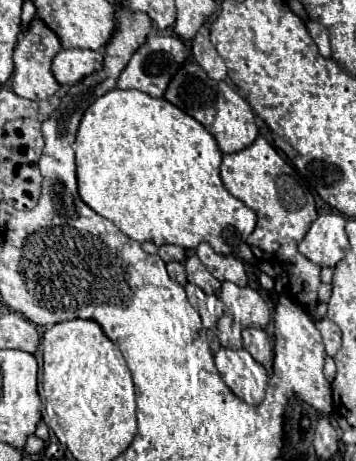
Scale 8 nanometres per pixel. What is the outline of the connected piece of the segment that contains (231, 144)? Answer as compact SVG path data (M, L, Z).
M186 61L178 73L170 79L170 85L164 93L164 99L194 117L198 123L206 127L206 131L216 139L222 153L236 153L244 147L252 145L258 137L258 127L254 123L254 113L250 105L226 83L226 81L214 81L208 77L208 73L192 61Z

